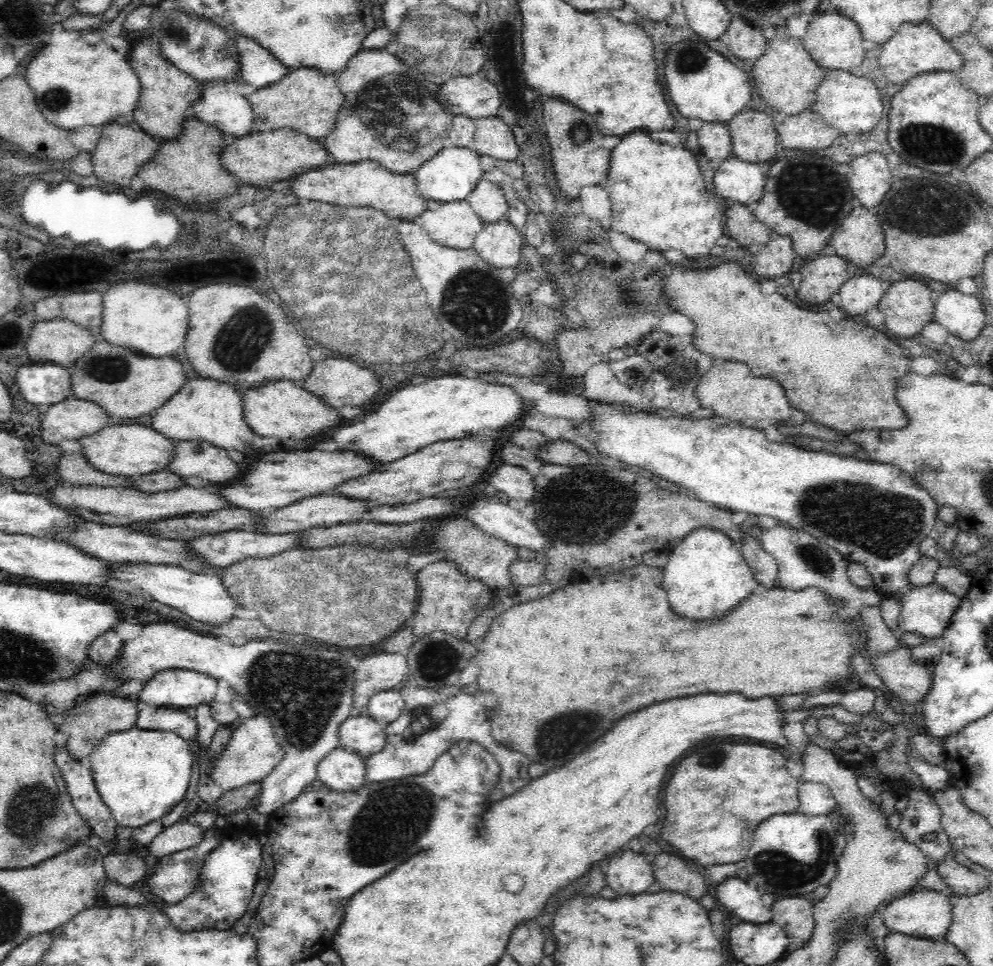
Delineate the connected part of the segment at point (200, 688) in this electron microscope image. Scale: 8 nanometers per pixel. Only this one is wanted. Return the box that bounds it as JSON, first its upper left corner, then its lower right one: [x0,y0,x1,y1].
[138,669,217,708]

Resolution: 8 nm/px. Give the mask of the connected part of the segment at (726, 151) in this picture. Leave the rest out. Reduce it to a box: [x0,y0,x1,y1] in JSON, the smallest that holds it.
[696,122,732,160]

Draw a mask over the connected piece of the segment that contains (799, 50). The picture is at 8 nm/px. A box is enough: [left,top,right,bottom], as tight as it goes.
[751,28,825,115]

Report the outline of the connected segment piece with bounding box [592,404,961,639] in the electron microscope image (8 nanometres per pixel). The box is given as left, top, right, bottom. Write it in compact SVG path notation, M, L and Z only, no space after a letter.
M604 404L600 408L594 410L594 438L596 438L596 444L598 444L598 450L600 454L608 454L612 458L618 458L626 464L632 464L632 466L642 466L642 468L648 468L652 470L654 474L674 482L674 484L680 484L680 486L686 486L692 488L694 498L712 503L720 509L728 510L730 512L747 512L752 516L752 520L758 516L772 516L780 524L787 524L792 529L801 529L806 533L818 538L835 548L845 559L849 562L857 562L868 570L868 573L873 578L873 590L878 591L885 598L896 598L896 602L900 603L900 616L898 617L898 630L908 631L916 633L929 639L941 637L944 634L945 628L949 627L949 618L957 610L957 606L960 604L961 599L958 596L954 596L947 589L940 588L938 584L927 585L912 585L908 581L908 571L917 560L920 560L922 556L920 554L920 544L924 538L928 538L930 532L932 532L936 523L936 518L939 512L939 506L936 505L936 501L930 497L928 491L922 488L918 483L905 474L898 467L894 467L886 463L878 462L864 462L864 460L857 460L854 457L838 456L838 454L830 454L828 452L816 452L816 450L806 451L794 448L794 446L788 446L788 443L770 442L766 440L766 433L764 433L760 425L742 425L736 422L728 425L724 422L716 422L714 419L705 420L680 420L680 418L662 418L662 416L644 416L644 414L630 414L630 410L622 410L620 406L616 404Z

